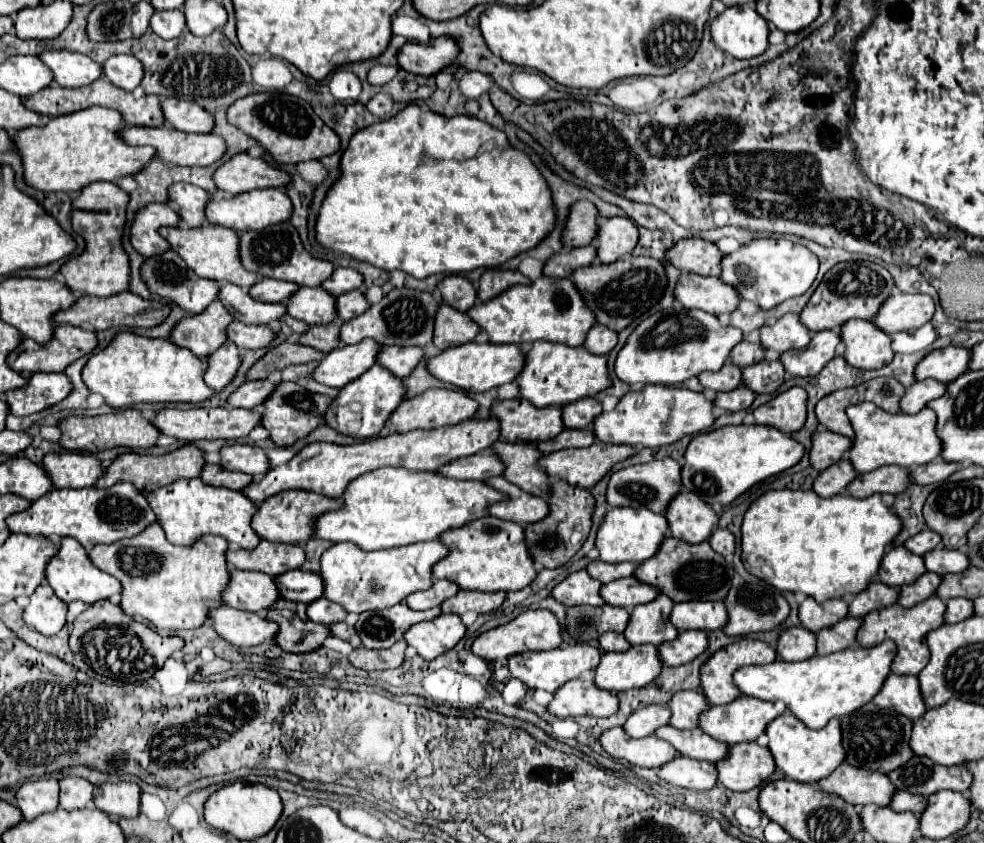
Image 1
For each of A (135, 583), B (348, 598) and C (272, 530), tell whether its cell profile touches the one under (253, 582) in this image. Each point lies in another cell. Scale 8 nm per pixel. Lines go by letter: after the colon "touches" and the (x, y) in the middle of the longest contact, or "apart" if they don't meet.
A: touches (225, 586)
B: apart
C: apart

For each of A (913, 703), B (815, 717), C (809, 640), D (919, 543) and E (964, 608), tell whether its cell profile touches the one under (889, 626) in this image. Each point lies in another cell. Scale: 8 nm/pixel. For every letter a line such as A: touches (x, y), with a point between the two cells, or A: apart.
A: touches (903, 674)
B: touches (880, 643)
C: apart
D: apart
E: touches (944, 611)

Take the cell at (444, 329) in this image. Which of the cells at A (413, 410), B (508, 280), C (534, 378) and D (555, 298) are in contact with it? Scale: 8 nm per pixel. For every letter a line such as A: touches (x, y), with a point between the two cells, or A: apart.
A: apart
B: apart
C: apart
D: touches (473, 321)

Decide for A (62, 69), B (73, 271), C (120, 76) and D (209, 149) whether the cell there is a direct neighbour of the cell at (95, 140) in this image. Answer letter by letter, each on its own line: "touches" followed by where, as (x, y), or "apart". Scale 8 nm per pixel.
A: apart
B: touches (89, 184)
C: apart
D: touches (134, 145)

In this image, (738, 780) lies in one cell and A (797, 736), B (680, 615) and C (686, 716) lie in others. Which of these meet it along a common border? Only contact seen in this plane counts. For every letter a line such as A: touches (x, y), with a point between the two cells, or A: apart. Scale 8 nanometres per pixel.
A: touches (772, 756)
B: apart
C: apart

